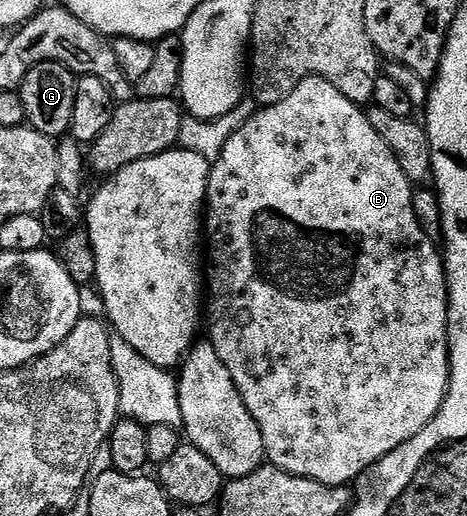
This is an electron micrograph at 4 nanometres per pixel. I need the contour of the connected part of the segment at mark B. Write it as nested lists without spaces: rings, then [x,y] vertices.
[[[305,77],[292,91],[283,94],[279,99],[273,101],[271,105],[257,108],[253,117],[230,135],[230,139],[223,147],[218,159],[211,162],[208,175],[208,196],[206,198],[206,220],[202,225],[203,232],[206,234],[206,257],[208,253],[208,257],[212,260],[213,265],[213,269],[209,273],[207,270],[206,273],[206,325],[208,321],[208,333],[212,336],[210,349],[211,352],[218,355],[218,359],[230,371],[230,375],[236,384],[236,390],[242,395],[250,415],[258,423],[258,427],[262,431],[262,443],[264,444],[267,460],[275,465],[277,469],[286,471],[295,477],[305,477],[311,481],[317,481],[323,485],[348,485],[345,477],[348,477],[353,482],[353,474],[358,469],[362,469],[361,466],[365,465],[365,462],[371,461],[373,457],[378,457],[380,453],[388,457],[385,449],[391,451],[392,454],[394,453],[392,450],[392,445],[396,446],[394,441],[408,435],[408,428],[404,427],[404,425],[414,422],[424,423],[424,418],[428,419],[429,412],[439,410],[442,404],[450,380],[448,287],[444,272],[444,258],[437,242],[426,235],[426,231],[420,225],[418,218],[416,218],[414,203],[412,202],[413,192],[414,186],[412,182],[409,181],[408,176],[402,171],[402,167],[398,167],[398,159],[392,154],[390,147],[382,139],[382,135],[378,135],[378,131],[374,131],[367,112],[361,106],[354,104],[350,99],[346,99],[346,95],[342,95],[342,91],[338,91],[338,87],[334,87],[334,83],[330,83],[321,77]]]

